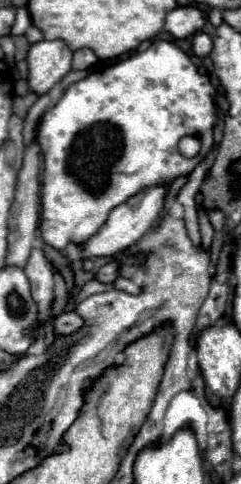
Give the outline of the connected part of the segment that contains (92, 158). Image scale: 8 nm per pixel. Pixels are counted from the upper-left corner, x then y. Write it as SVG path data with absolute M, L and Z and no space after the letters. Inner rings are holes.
M155 41L155 43L151 43L151 47L147 51L141 51L137 55L133 55L133 57L129 57L125 61L119 61L115 65L109 65L109 67L105 67L101 71L93 71L85 79L69 85L69 89L65 91L65 95L59 99L59 103L41 117L39 127L37 127L37 139L39 139L41 149L43 149L43 187L41 187L41 211L43 213L41 213L41 227L39 227L43 241L47 245L51 245L53 249L57 249L57 251L65 251L67 249L67 243L83 245L107 221L109 211L113 207L125 203L129 197L133 197L135 193L139 193L145 187L171 183L179 175L189 175L193 171L193 167L197 163L201 163L205 159L205 155L211 151L211 147L213 147L213 123L217 119L213 95L215 95L215 89L209 83L209 77L207 75L199 75L197 73L197 67L193 65L193 61L175 43L171 43L171 41ZM195 133L201 135L201 151L199 151L197 157L187 159L187 157L183 157L179 153L177 143L179 143L181 137L195 135Z

